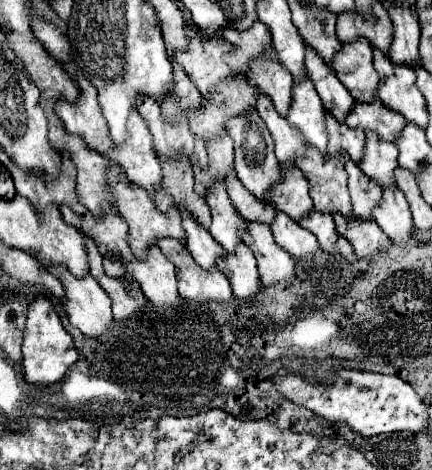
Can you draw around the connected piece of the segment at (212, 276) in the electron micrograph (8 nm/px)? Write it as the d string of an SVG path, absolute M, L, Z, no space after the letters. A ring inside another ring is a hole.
M165 237L159 239L157 245L177 267L177 281L179 281L177 285L181 297L187 297L191 301L209 301L209 299L221 303L233 301L233 291L225 273L221 273L215 267L211 271L201 269L193 261L189 249L179 239Z

